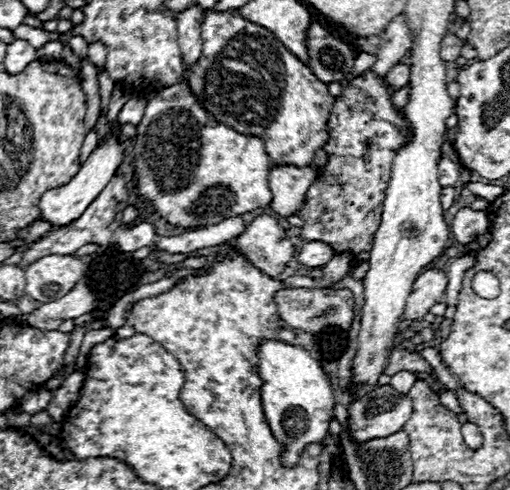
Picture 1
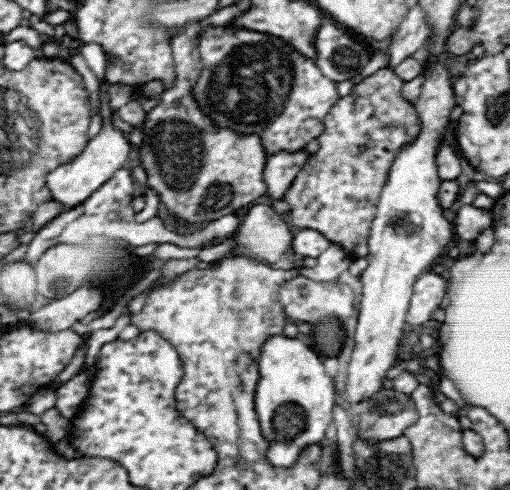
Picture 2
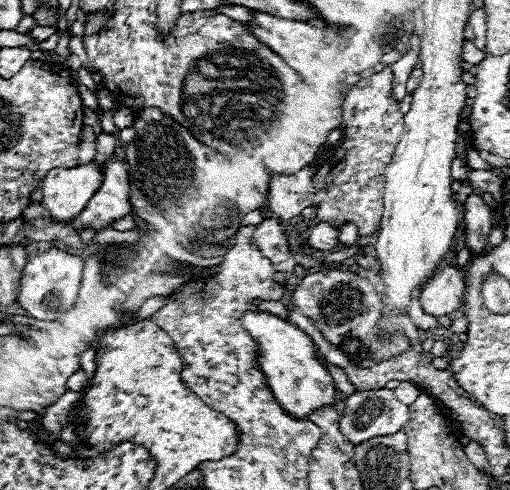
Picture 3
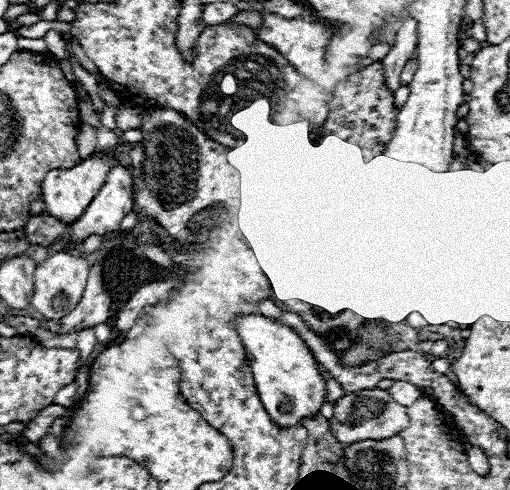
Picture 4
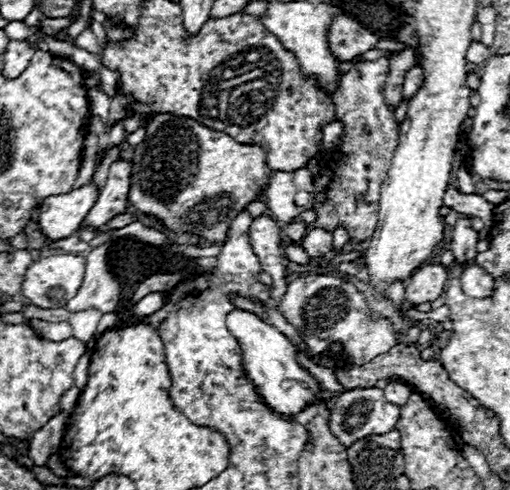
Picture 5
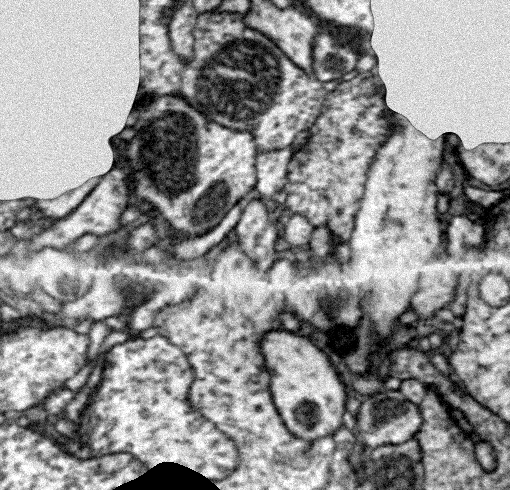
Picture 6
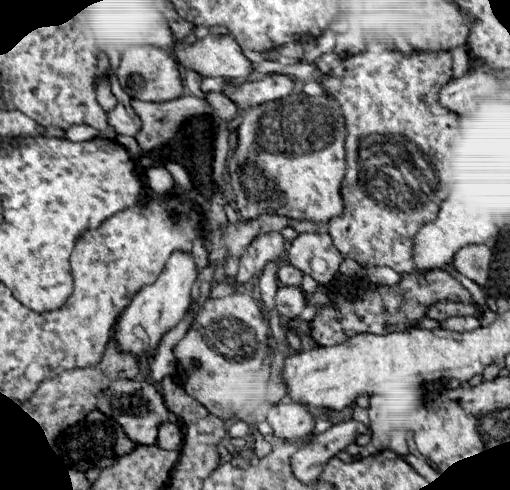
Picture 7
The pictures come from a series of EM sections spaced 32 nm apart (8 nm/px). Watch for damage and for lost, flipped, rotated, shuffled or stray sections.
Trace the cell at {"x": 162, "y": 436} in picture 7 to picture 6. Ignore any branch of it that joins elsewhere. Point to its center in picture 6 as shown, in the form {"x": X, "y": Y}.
{"x": 413, "y": 391}

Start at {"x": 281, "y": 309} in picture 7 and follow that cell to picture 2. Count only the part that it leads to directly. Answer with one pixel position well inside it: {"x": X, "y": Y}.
{"x": 310, "y": 243}

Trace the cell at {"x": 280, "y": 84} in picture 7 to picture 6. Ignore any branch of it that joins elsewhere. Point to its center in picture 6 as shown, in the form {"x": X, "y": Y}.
{"x": 98, "y": 215}

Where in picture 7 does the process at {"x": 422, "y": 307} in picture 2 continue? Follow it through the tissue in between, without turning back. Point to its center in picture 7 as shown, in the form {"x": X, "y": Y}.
{"x": 290, "y": 422}

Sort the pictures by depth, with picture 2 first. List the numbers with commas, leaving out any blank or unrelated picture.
2, 1, 6, 4, 3, 5, 7

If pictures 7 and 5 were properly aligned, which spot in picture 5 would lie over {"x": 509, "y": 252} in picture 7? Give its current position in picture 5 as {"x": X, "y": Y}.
{"x": 357, "y": 2}

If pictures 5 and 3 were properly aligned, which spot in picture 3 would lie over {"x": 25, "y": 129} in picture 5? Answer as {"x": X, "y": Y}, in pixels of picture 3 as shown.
{"x": 23, "y": 116}

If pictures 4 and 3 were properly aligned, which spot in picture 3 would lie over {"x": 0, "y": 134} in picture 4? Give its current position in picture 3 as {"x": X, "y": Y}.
{"x": 7, "y": 133}

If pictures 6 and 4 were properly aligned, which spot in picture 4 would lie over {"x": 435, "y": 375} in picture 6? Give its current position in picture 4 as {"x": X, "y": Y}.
{"x": 432, "y": 378}

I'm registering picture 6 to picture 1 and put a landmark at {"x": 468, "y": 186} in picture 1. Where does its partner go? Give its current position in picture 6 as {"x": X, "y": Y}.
{"x": 468, "y": 192}

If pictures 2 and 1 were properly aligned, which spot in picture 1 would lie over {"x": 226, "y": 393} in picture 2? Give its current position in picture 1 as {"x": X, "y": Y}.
{"x": 232, "y": 396}

